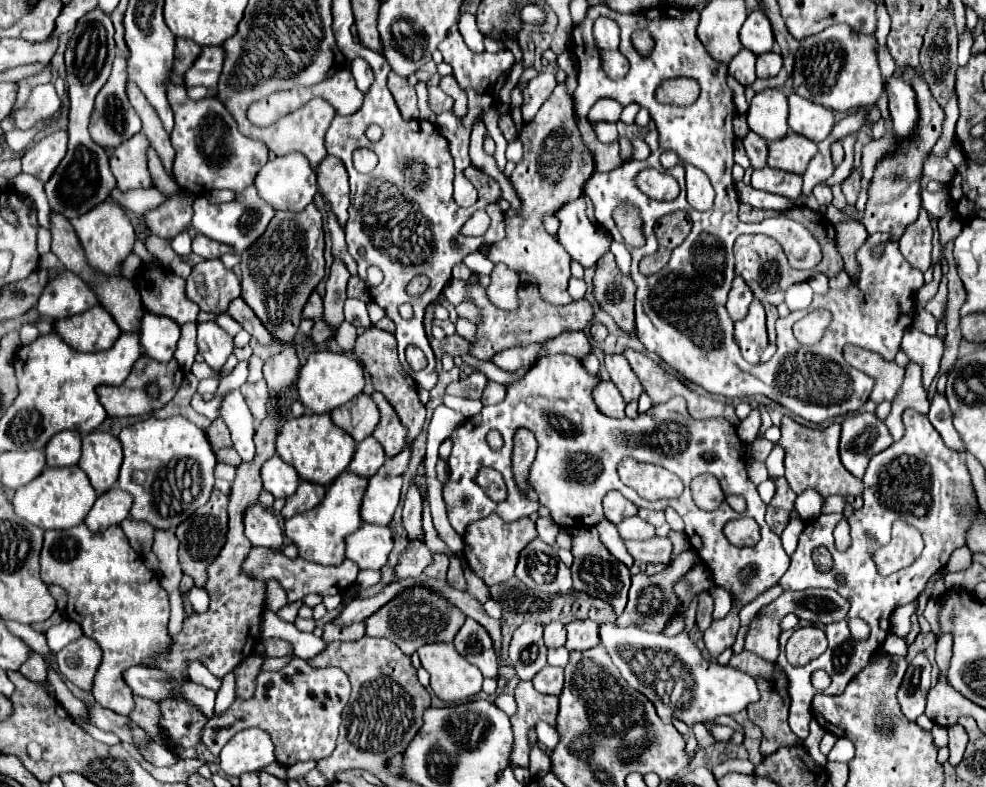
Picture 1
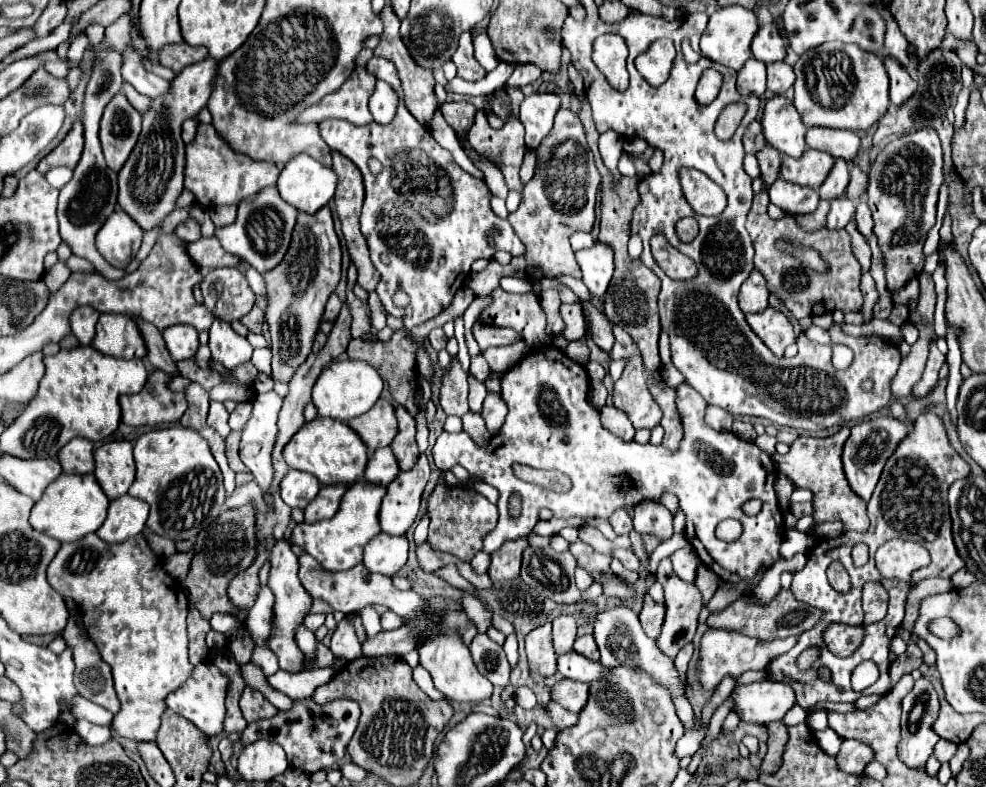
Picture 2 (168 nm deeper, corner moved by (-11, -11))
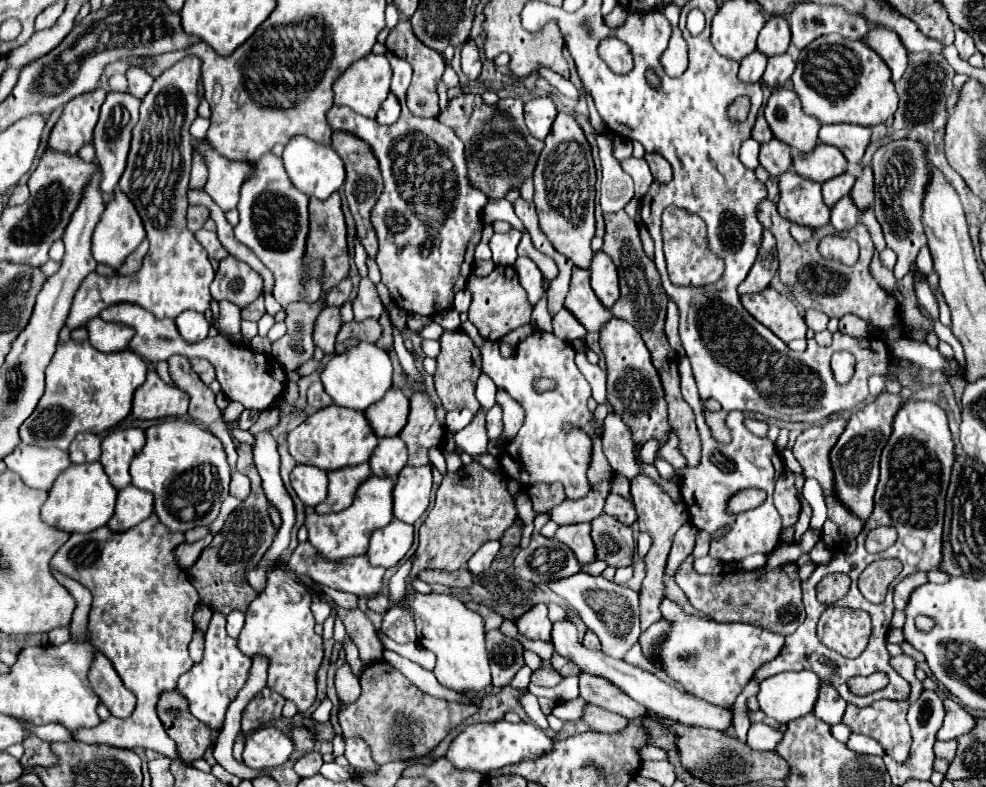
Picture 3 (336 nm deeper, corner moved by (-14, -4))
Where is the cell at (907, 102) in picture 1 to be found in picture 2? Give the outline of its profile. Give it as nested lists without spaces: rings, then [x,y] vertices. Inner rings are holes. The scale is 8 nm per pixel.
[[[883,57],[883,61],[885,61],[885,69],[889,73],[889,79],[891,79],[891,103],[903,105],[917,91],[917,83],[895,59]]]

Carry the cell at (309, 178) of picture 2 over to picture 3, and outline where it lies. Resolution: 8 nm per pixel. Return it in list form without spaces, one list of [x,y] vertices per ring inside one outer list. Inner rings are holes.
[[[296,134],[286,144],[282,158],[284,158],[284,166],[286,166],[286,172],[292,180],[292,184],[300,192],[304,192],[306,196],[316,196],[320,200],[326,200],[332,192],[336,192],[344,184],[344,178],[346,178],[344,162],[336,154],[336,150],[332,150],[332,146],[316,144],[316,140],[302,136],[302,134]]]

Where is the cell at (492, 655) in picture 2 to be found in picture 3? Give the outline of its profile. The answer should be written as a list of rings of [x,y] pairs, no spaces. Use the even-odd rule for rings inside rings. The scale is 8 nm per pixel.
[[[490,630],[486,634],[486,648],[492,668],[492,686],[508,686],[514,674],[526,664],[524,646],[510,636],[504,636],[500,630]]]

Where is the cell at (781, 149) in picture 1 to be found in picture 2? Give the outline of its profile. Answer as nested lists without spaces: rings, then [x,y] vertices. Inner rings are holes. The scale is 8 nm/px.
[[[807,149],[799,159],[783,155],[781,177],[797,185],[807,185],[817,189],[825,181],[833,163],[835,159],[829,153],[815,151],[815,149]]]

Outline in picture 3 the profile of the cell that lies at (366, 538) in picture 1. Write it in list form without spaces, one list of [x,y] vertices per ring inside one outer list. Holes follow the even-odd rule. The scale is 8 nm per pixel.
[[[392,520],[388,526],[372,532],[366,556],[370,558],[372,566],[392,568],[404,558],[412,542],[414,542],[414,528],[400,520]]]

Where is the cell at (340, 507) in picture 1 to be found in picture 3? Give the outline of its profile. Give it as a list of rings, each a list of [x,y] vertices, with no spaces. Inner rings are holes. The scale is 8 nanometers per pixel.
[[[370,476],[356,492],[354,502],[342,510],[342,512],[332,512],[332,514],[308,514],[306,516],[306,528],[310,534],[310,544],[328,560],[342,560],[350,556],[360,556],[366,554],[368,550],[368,540],[370,534],[386,524],[392,522],[392,488],[394,480],[392,478],[378,478]]]

